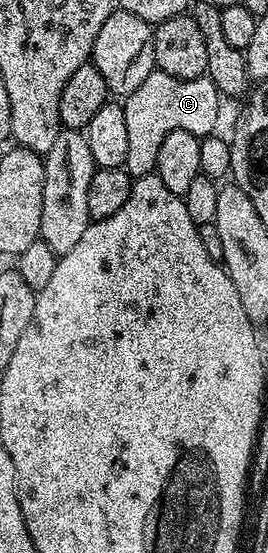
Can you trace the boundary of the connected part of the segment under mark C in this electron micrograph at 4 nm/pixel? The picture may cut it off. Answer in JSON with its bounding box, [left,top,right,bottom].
[122,68,219,179]

